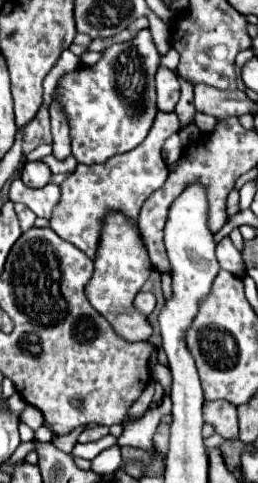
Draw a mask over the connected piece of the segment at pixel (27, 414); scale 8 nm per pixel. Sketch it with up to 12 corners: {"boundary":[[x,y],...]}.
{"boundary":[[25,406],[19,416],[33,430],[45,424],[39,408]]}

